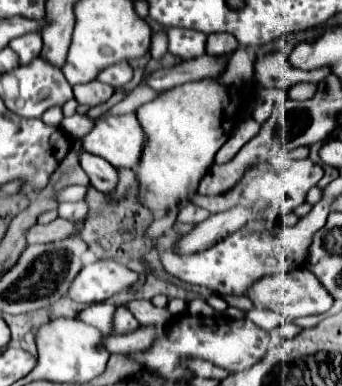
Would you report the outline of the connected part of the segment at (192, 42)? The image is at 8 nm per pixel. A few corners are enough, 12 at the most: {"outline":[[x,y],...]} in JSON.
{"outline":[[168,29],[168,51],[182,59],[206,53],[206,35]]}

